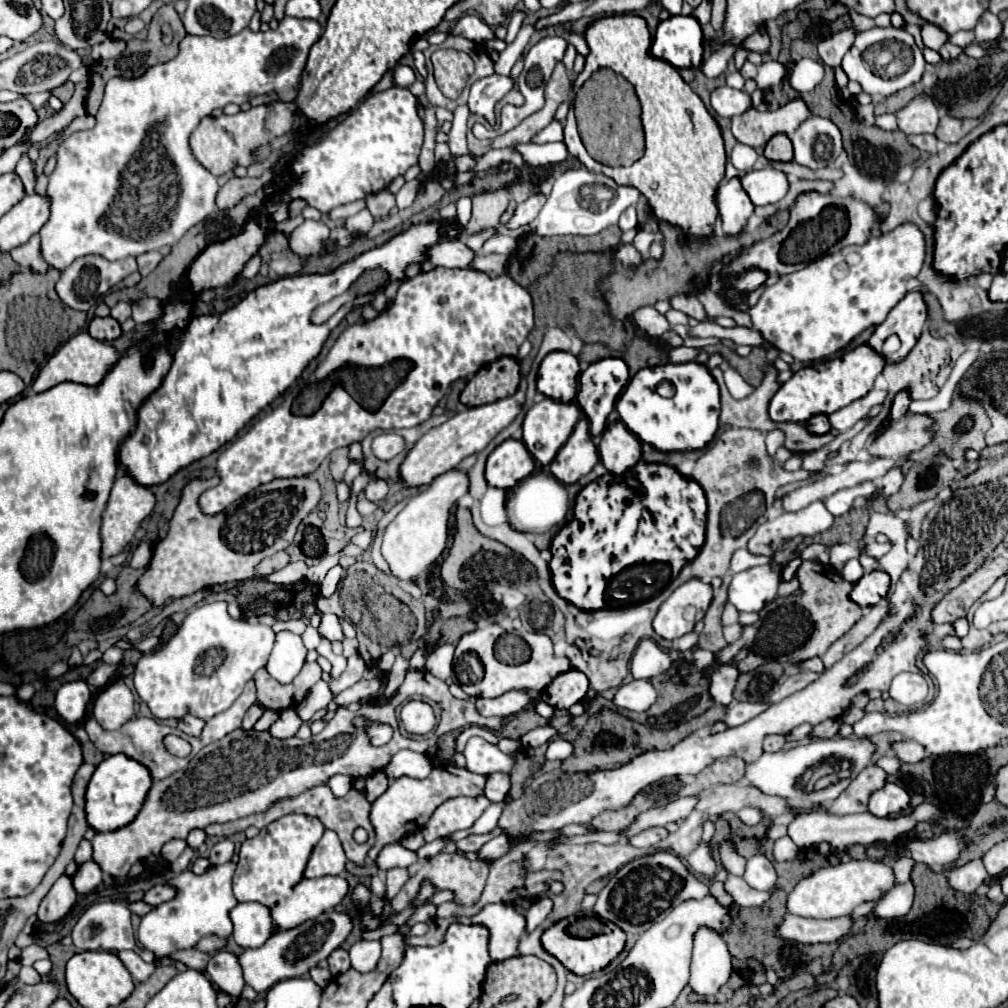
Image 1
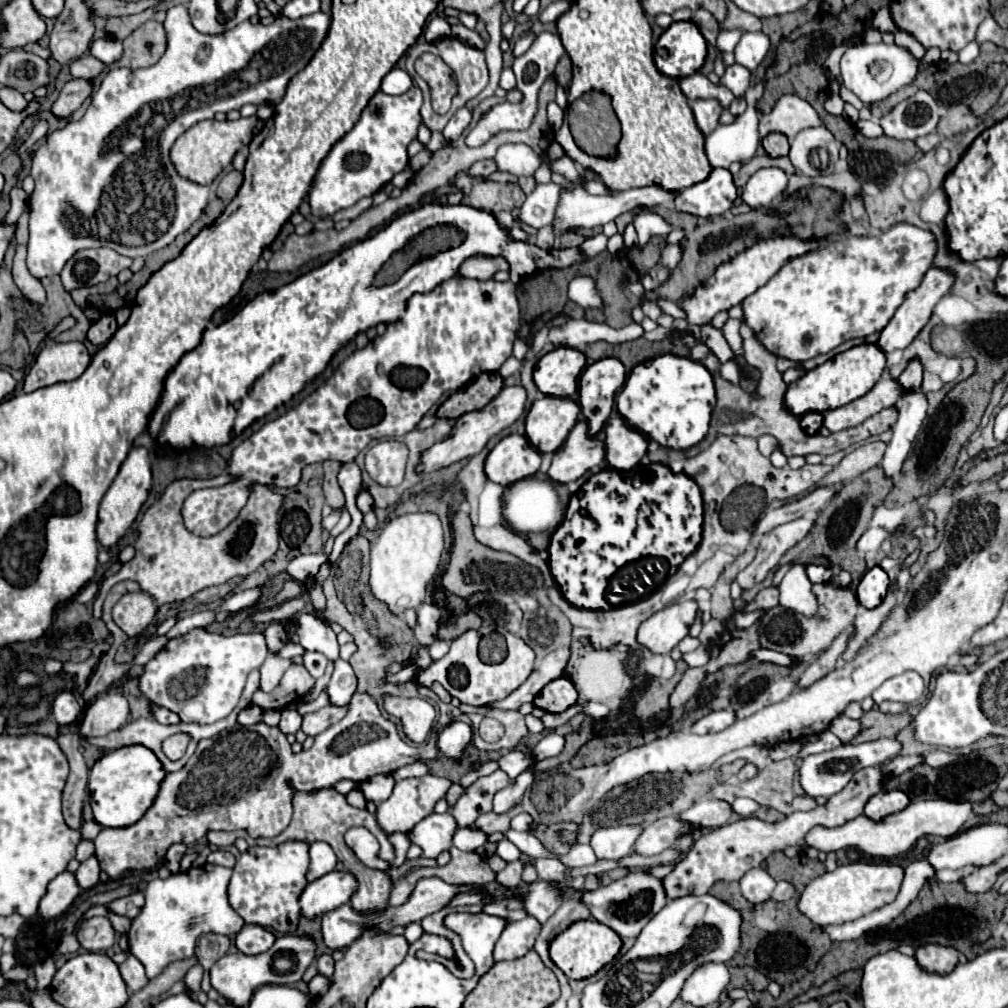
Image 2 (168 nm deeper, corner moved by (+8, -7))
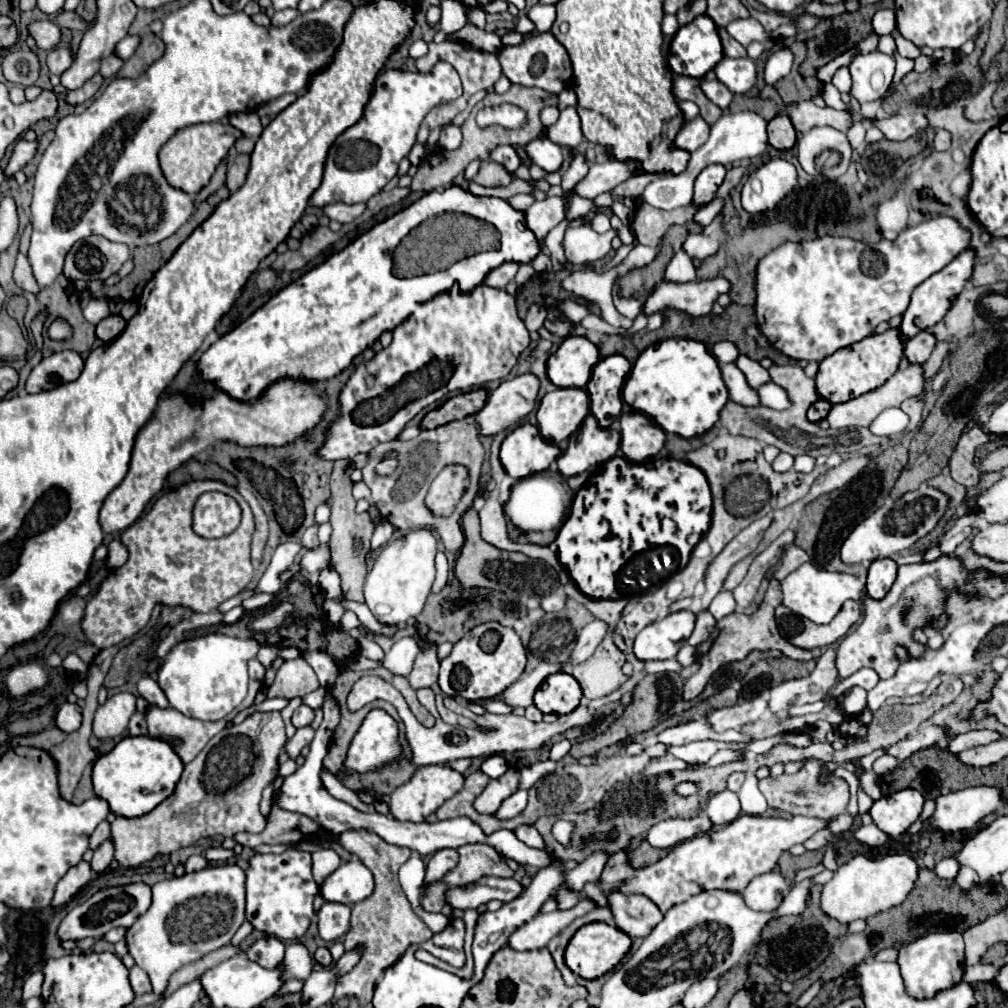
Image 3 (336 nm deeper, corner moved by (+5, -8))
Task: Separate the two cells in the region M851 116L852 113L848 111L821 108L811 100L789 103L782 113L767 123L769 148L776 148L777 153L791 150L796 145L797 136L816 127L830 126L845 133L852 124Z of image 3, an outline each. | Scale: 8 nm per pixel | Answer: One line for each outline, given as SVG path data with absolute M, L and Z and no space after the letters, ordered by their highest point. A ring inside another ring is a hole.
M811 100L797 101L785 105L783 113L789 116L796 135L806 134L816 127L830 126L846 132L852 124L852 113L834 108L816 106Z
M780 113L774 116L766 126L769 148L776 148L775 152L791 150L796 145L797 135L789 116Z

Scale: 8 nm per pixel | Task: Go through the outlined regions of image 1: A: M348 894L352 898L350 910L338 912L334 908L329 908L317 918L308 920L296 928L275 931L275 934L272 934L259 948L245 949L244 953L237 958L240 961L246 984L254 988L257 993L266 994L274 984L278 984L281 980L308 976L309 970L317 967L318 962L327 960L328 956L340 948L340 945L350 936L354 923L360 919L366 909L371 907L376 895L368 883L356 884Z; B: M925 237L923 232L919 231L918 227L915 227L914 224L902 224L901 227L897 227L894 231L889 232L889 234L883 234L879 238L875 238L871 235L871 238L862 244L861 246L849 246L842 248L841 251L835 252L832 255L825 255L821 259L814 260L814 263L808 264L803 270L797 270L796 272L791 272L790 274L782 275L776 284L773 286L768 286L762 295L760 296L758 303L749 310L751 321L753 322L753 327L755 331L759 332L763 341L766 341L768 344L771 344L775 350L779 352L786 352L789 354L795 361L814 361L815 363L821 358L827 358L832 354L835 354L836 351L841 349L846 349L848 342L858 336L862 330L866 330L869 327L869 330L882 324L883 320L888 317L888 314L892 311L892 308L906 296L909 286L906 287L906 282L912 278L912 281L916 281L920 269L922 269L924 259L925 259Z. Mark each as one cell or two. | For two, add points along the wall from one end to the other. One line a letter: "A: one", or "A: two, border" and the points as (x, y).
A: one
B: one

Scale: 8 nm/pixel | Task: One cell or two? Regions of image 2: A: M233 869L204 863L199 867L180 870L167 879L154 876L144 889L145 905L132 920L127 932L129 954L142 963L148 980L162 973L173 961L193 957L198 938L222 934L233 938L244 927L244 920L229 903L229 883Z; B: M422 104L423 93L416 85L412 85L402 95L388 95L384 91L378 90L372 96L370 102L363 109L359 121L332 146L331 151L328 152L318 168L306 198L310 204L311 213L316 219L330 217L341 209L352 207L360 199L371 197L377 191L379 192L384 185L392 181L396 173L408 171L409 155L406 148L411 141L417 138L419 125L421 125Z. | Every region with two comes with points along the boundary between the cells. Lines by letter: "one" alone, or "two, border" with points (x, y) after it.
A: one
B: one

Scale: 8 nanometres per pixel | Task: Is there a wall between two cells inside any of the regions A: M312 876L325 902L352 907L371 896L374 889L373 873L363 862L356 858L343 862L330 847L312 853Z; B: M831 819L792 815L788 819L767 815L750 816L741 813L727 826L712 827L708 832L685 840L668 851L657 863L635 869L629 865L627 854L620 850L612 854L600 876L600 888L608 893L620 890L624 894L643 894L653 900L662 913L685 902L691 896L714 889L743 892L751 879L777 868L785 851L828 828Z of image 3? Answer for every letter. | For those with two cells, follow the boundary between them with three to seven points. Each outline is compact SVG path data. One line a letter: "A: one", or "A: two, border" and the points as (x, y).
A: two, border (343, 862), (331, 873), (320, 885)
B: one

